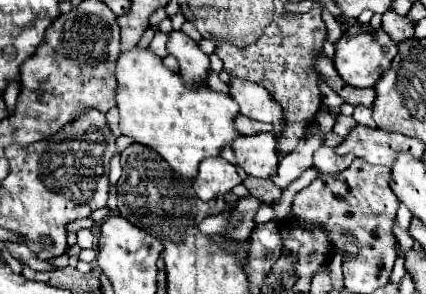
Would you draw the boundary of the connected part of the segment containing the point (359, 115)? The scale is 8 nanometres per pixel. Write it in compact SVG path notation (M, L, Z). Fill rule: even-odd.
M356 107L354 109L354 121L358 123L358 125L364 125L364 127L376 127L374 125L374 119L372 119L372 109L366 109L366 107Z

